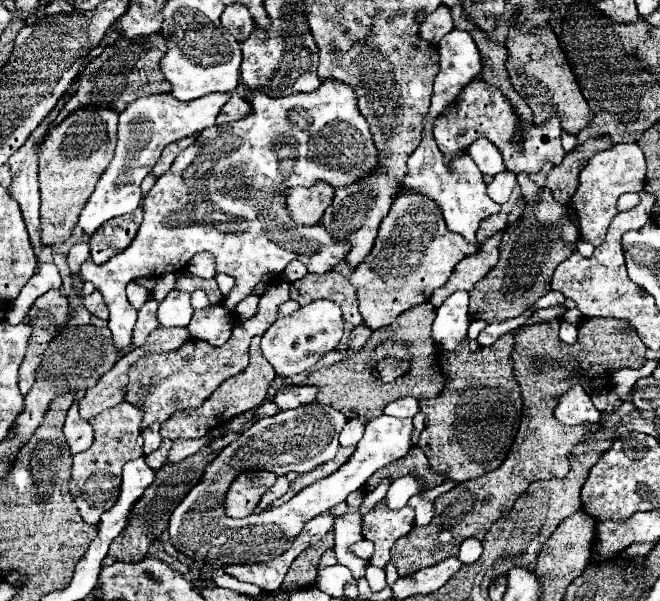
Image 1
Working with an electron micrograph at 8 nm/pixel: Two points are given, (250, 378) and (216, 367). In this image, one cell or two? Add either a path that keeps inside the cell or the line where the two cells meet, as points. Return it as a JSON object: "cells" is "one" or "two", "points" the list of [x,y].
{"cells":"two","points":[[182,410],[198,408],[220,387],[220,384],[243,372],[249,364],[249,347],[252,338],[255,335],[261,335]]}

